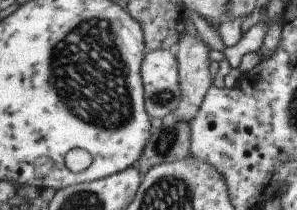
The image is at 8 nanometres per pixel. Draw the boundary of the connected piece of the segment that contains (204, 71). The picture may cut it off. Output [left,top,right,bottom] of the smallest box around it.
[175,25,214,123]

